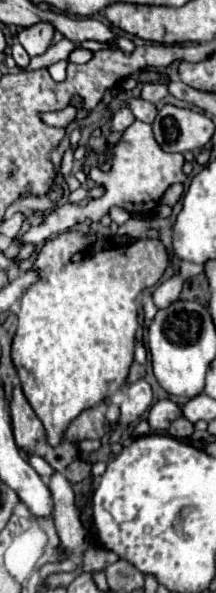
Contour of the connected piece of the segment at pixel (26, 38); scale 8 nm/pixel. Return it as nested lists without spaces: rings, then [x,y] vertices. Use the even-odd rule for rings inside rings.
[[[38,22],[32,28],[25,28],[17,34],[18,42],[28,52],[30,58],[44,54],[52,43],[54,26],[50,22]]]

